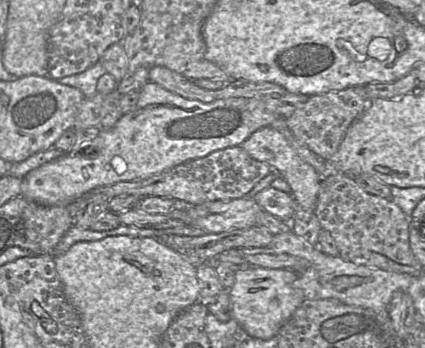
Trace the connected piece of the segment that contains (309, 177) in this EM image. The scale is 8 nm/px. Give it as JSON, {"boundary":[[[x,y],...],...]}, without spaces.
{"boundary":[[[272,127],[260,128],[252,133],[242,143],[241,147],[255,160],[271,166],[287,182],[291,188],[291,195],[298,206],[314,212],[322,176],[311,165],[301,159],[278,130]]]}

